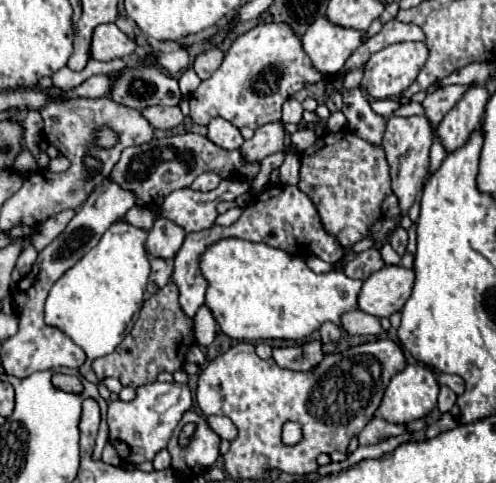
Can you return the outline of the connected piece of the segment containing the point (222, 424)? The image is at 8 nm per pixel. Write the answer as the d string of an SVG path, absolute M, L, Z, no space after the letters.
M212 415L206 419L206 423L212 427L212 431L216 431L218 437L222 439L234 439L236 437L236 427L234 423L228 419L228 417L218 417L218 415Z

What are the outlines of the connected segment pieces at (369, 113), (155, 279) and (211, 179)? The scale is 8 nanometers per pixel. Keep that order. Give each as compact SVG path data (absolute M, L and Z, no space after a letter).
M360 87L346 91L342 97L344 97L342 113L348 119L350 131L354 131L356 135L360 135L364 141L368 141L372 145L382 145L386 117L372 111L372 107Z
M152 259L150 265L152 265L152 271L150 271L150 279L148 279L148 287L146 289L152 295L152 293L162 289L170 281L174 265L172 265L172 261L164 261L164 259Z
M202 173L194 179L194 183L190 185L190 189L196 189L196 191L212 191L216 189L220 183L220 175L216 173Z

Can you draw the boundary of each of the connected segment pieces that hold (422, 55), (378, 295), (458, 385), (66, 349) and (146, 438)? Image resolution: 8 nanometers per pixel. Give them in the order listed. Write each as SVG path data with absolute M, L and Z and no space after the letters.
M394 43L394 45L388 45L386 49L374 53L366 67L364 67L364 79L362 79L362 89L372 95L374 99L388 99L388 97L398 97L406 87L410 87L422 65L426 63L428 59L428 49L424 43Z
M386 265L372 273L358 295L358 309L374 317L390 317L408 301L414 287L414 271L402 265Z
M440 373L440 375L438 375L438 381L440 381L440 385L450 387L450 389L452 389L456 395L462 395L462 393L464 393L464 381L462 381L458 375Z
M106 181L96 191L92 191L92 195L68 223L68 227L44 251L38 253L32 271L12 291L16 303L14 307L20 319L20 329L12 339L6 339L2 343L2 365L8 375L24 379L36 371L46 371L54 367L74 367L74 369L82 367L82 363L86 361L86 353L68 335L44 323L44 301L50 287L98 243L98 239L112 223L120 221L126 215L126 211L132 209L134 205L136 195L132 195L132 191L124 191L122 187L116 187L116 183Z
M150 383L136 389L136 399L130 403L110 401L108 405L108 427L110 443L118 449L122 461L142 463L152 461L154 455L166 447L182 415L192 407L192 393L186 383Z

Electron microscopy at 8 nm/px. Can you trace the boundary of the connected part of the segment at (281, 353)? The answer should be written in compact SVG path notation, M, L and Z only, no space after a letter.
M308 341L302 345L274 349L274 361L284 369L308 371L308 369L316 367L322 359L324 359L322 341Z

